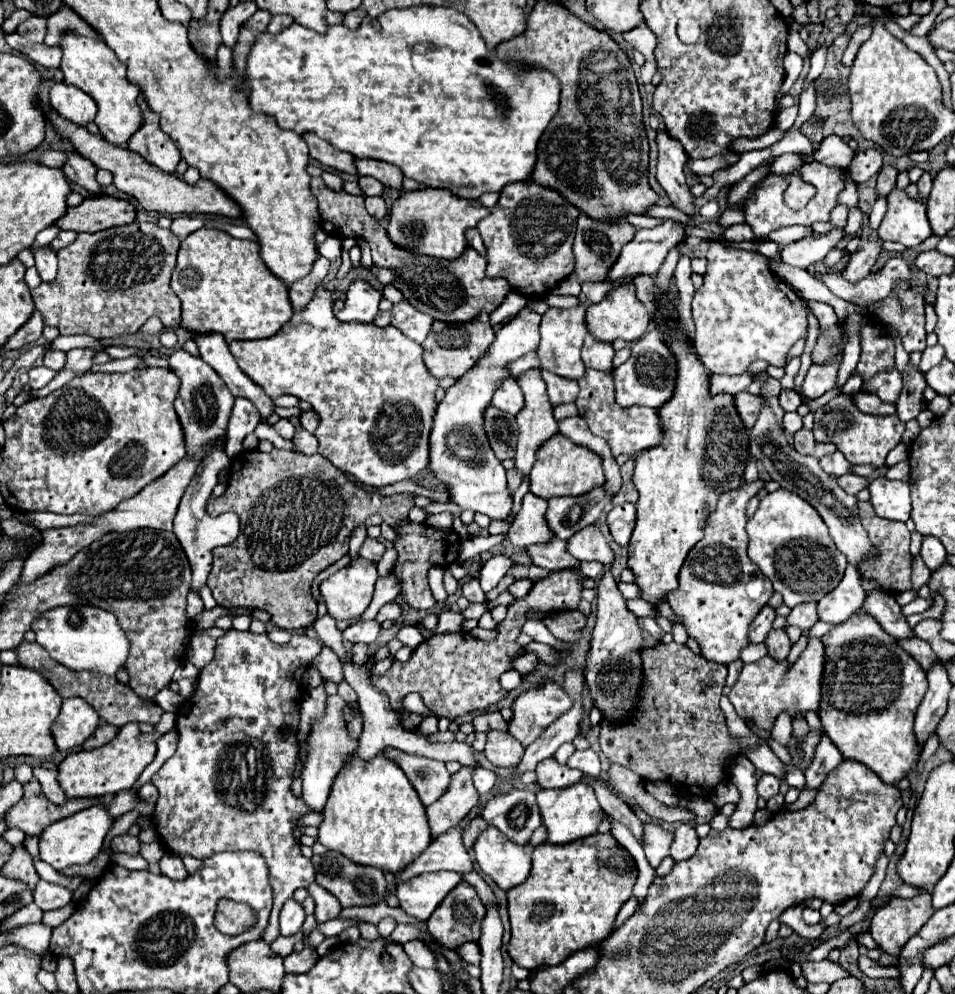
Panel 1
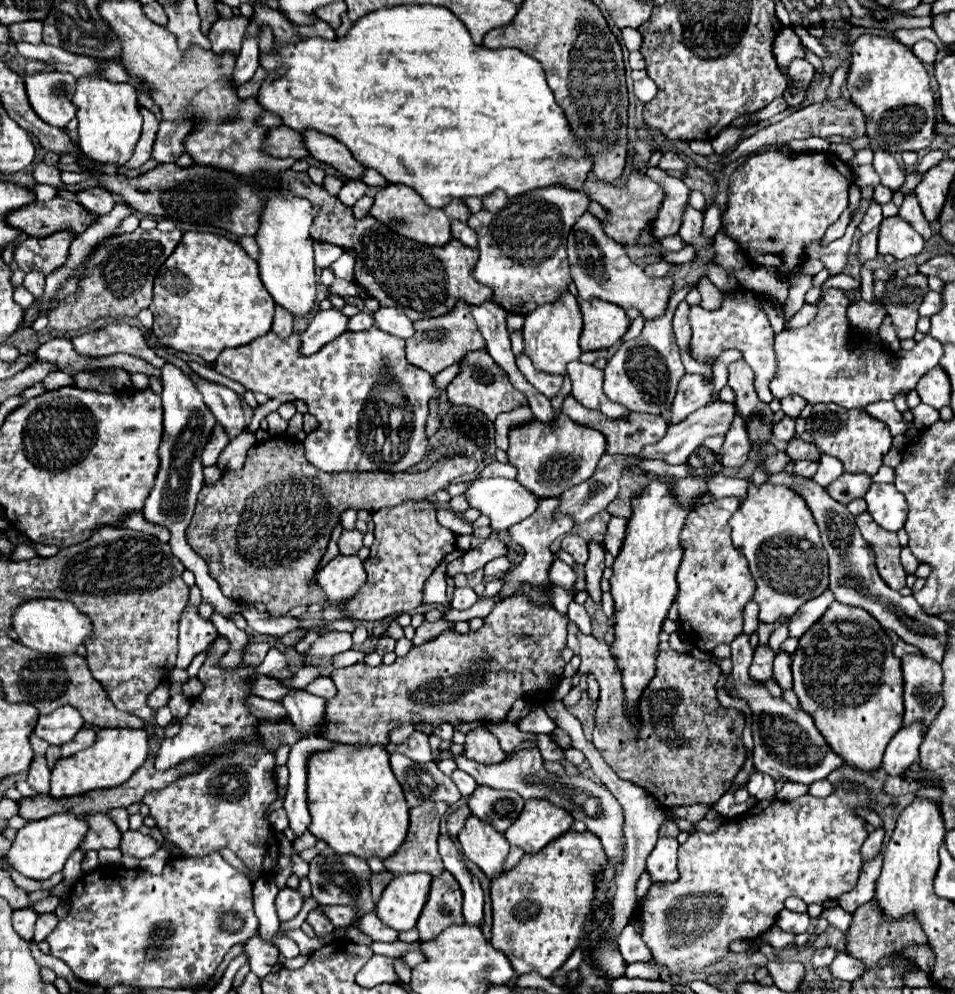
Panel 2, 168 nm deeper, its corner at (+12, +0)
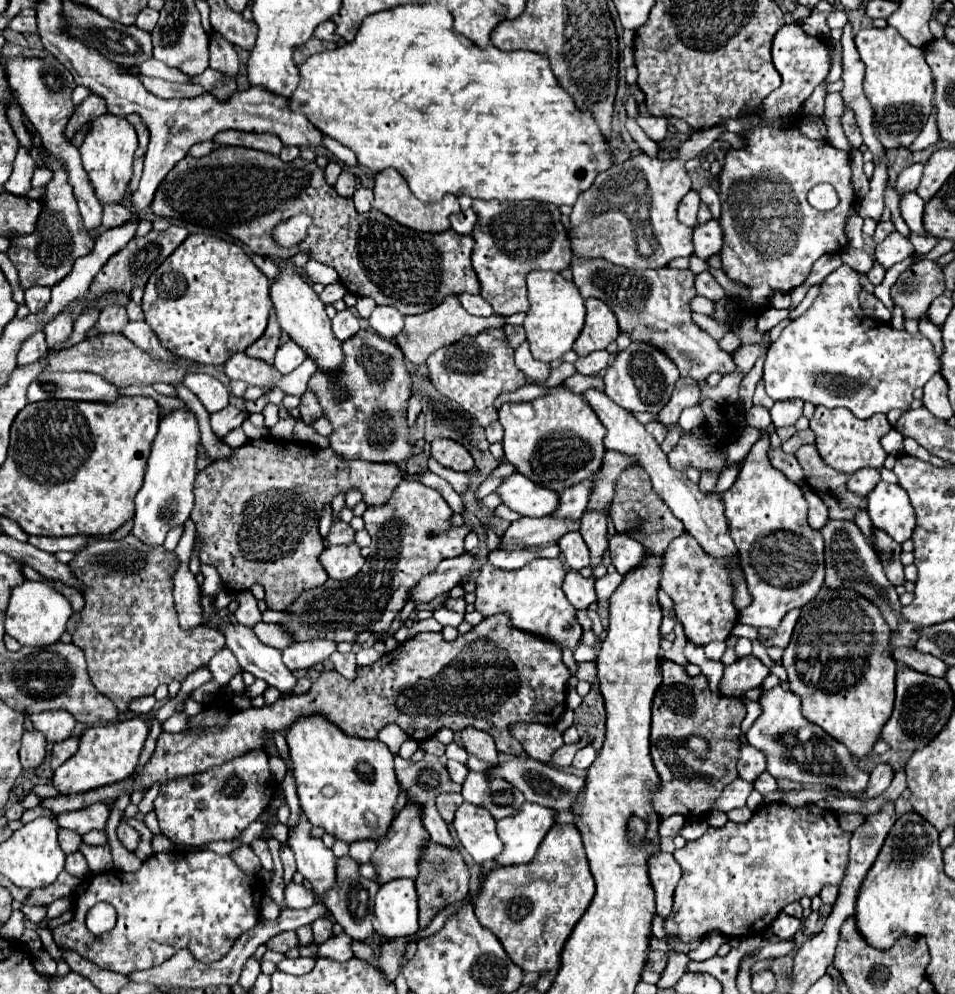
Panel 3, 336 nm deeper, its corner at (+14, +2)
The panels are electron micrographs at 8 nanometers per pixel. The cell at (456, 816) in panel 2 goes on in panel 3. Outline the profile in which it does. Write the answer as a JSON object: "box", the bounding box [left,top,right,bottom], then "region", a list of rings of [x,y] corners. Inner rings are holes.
{"box":[436,794,464,824],"region":[[[440,794],[438,796],[436,808],[438,808],[438,812],[440,812],[440,816],[444,818],[446,824],[452,824],[454,814],[456,814],[456,810],[462,802],[464,802],[464,798],[460,794]]]}

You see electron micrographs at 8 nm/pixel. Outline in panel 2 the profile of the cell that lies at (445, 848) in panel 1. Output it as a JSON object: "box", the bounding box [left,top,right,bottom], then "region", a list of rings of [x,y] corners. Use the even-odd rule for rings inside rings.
{"box":[320,906,356,928],"region":[[[320,906],[320,910],[324,912],[324,916],[328,916],[328,920],[336,928],[340,928],[340,926],[348,928],[350,922],[352,922],[352,918],[354,918],[354,914],[356,914],[354,910],[346,908],[346,906]]]}

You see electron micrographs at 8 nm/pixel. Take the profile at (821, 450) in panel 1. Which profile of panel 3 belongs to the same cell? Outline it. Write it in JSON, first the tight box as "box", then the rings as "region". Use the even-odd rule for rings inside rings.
{"box":[796,444,866,520],"region":[[[804,444],[798,448],[796,458],[806,474],[806,484],[828,504],[830,518],[852,520],[858,508],[866,508],[866,498],[858,498],[846,490],[848,474],[828,466],[816,446]]]}

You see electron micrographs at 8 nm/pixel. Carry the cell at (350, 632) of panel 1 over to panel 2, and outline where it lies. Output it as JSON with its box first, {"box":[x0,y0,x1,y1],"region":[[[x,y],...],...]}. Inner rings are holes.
{"box":[308,632,352,658],"region":[[[326,632],[308,648],[308,656],[324,658],[324,656],[336,656],[340,652],[346,652],[352,648],[352,636],[350,632]]]}

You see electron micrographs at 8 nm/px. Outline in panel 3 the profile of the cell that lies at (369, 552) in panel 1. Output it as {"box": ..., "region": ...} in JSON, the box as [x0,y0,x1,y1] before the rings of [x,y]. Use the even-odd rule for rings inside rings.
{"box":[326,520,354,544],"region":[[[338,520],[332,524],[330,528],[330,534],[326,538],[328,544],[352,544],[354,542],[354,530],[350,524]]]}

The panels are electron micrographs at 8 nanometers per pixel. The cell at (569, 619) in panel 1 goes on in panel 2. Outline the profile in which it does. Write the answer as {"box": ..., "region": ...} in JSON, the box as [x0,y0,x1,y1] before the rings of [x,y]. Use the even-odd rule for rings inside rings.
{"box":[568,622,746,808],"region":[[[568,622],[568,648],[582,658],[580,672],[592,672],[600,684],[596,728],[590,742],[620,778],[648,790],[648,794],[654,796],[664,808],[690,806],[696,802],[716,804],[726,794],[746,762],[744,744],[740,744],[744,714],[734,708],[722,708],[716,700],[716,682],[720,678],[720,668],[712,660],[700,662],[690,654],[678,654],[674,650],[658,652],[656,676],[640,698],[640,738],[634,738],[634,726],[624,716],[622,678],[616,670],[616,660],[610,654],[610,646],[604,640],[582,634],[574,622]]]}

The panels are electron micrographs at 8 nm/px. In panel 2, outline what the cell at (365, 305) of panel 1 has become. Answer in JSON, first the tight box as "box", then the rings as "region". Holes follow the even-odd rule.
{"box":[300,310,348,356],"region":[[[318,310],[310,326],[300,336],[300,356],[310,356],[346,330],[348,318],[338,310]]]}

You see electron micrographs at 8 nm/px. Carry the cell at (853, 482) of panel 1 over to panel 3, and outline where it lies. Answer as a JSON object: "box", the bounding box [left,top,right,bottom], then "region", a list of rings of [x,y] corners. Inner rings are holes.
{"box":[848,468,880,496],"region":[[[862,468],[848,478],[848,490],[858,496],[868,496],[870,490],[880,482],[880,472],[874,468]]]}

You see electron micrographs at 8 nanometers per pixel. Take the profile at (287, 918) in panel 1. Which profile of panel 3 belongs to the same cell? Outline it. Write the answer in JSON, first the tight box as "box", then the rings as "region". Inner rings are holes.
{"box":[284,882,316,908],"region":[[[288,882],[286,892],[284,892],[284,902],[288,908],[306,908],[306,906],[312,906],[316,902],[316,898],[302,884]]]}

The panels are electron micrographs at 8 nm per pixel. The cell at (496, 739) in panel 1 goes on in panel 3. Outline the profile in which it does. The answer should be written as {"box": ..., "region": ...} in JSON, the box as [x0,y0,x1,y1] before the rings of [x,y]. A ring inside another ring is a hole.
{"box":[462,728,498,764],"region":[[[466,728],[462,730],[462,746],[470,756],[476,756],[478,760],[498,764],[498,750],[494,746],[494,740],[490,734],[478,728]]]}

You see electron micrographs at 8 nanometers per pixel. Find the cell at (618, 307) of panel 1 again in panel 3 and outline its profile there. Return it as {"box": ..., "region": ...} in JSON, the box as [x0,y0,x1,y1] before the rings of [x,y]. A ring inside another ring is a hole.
{"box":[574,298,620,356],"region":[[[588,298],[584,304],[586,322],[578,340],[574,342],[574,352],[578,356],[586,356],[594,350],[606,350],[608,344],[614,342],[620,334],[618,320],[604,302],[600,302],[598,298]]]}

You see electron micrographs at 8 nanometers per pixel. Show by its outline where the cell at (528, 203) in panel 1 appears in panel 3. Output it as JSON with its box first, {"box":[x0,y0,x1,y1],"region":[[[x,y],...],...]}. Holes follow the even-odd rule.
{"box":[472,200,572,316],"region":[[[474,200],[472,210],[478,216],[478,222],[474,226],[472,238],[476,240],[474,252],[472,252],[472,266],[478,274],[482,292],[480,296],[492,304],[494,312],[500,316],[510,316],[516,312],[526,312],[530,308],[528,302],[528,288],[526,288],[526,276],[532,270],[552,270],[562,272],[570,266],[572,250],[568,232],[560,222],[560,208],[556,204],[546,202],[534,202],[534,200],[522,200],[522,202],[486,202],[486,200]]]}

